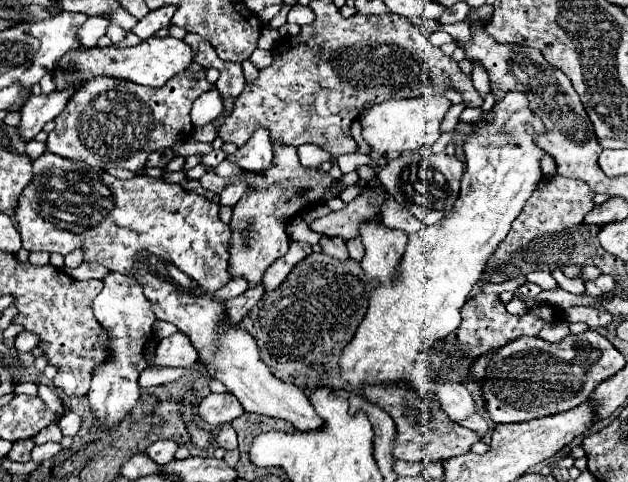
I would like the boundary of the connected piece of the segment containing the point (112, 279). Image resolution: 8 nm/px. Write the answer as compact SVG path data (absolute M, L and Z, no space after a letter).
M121 273L105 275L103 289L93 301L93 313L107 333L109 357L105 359L105 363L97 365L97 369L93 371L87 397L89 397L91 409L95 411L99 427L111 429L119 425L119 421L123 421L123 417L139 401L141 387L137 383L137 377L147 367L145 347L153 335L153 323L157 317L151 311L149 299L143 295L141 285L133 277L121 275Z

